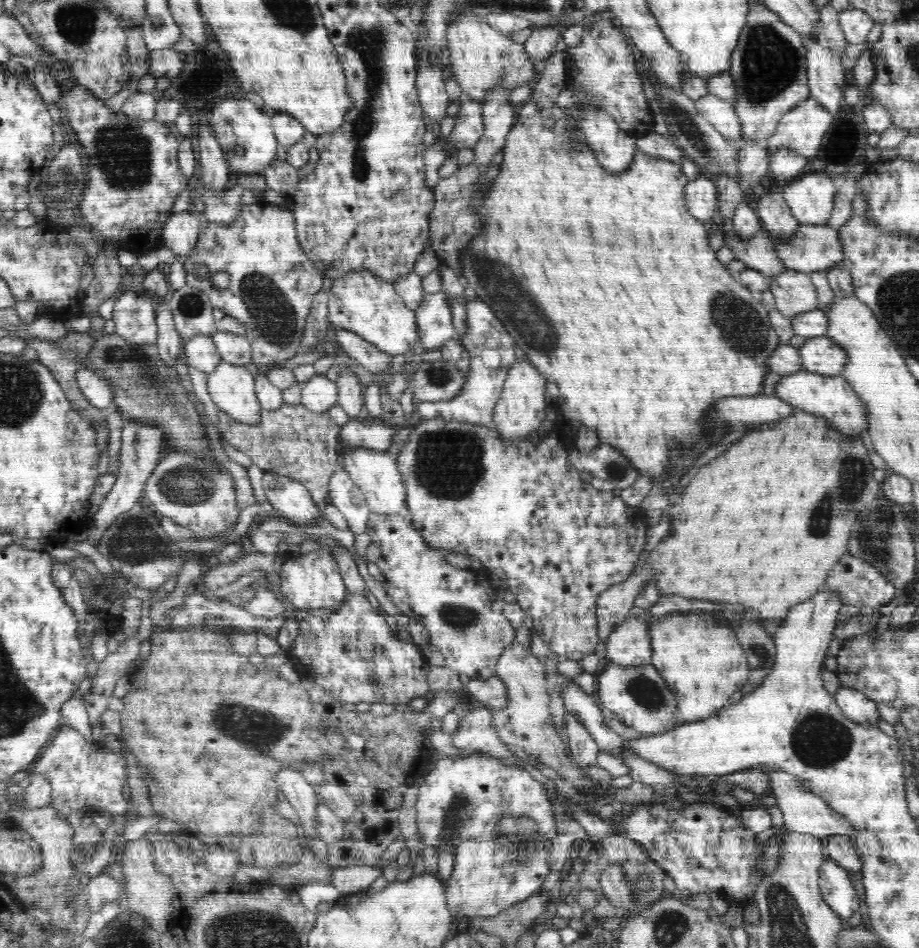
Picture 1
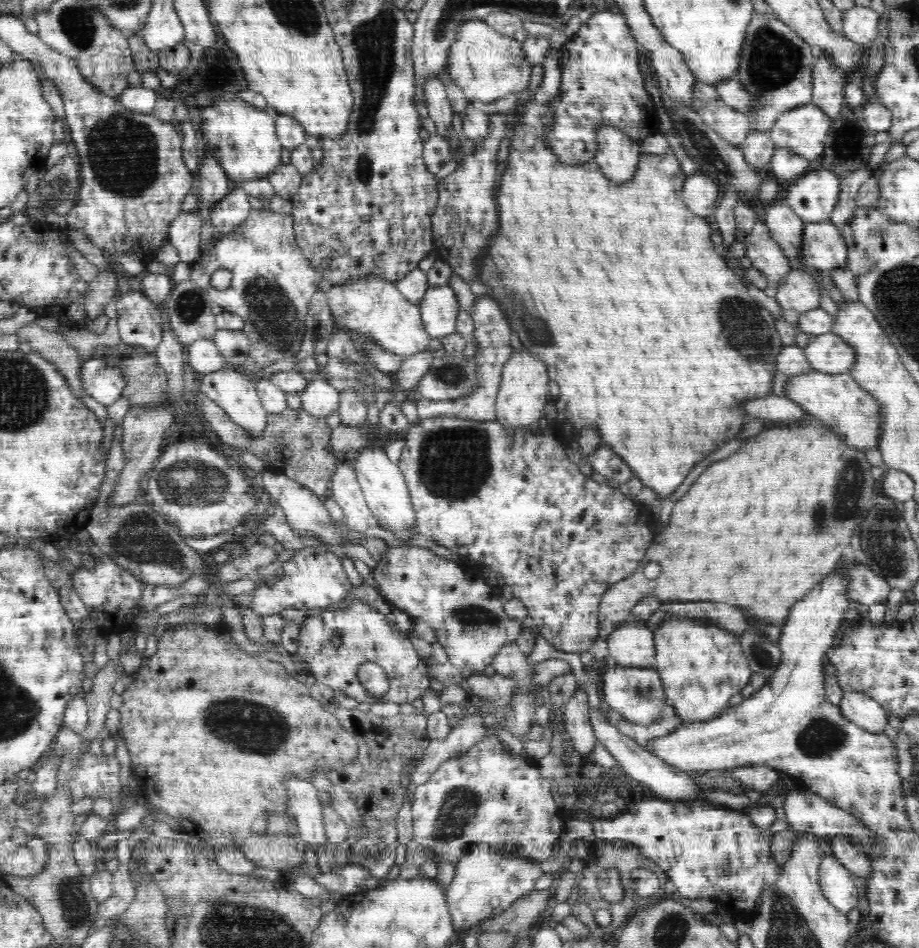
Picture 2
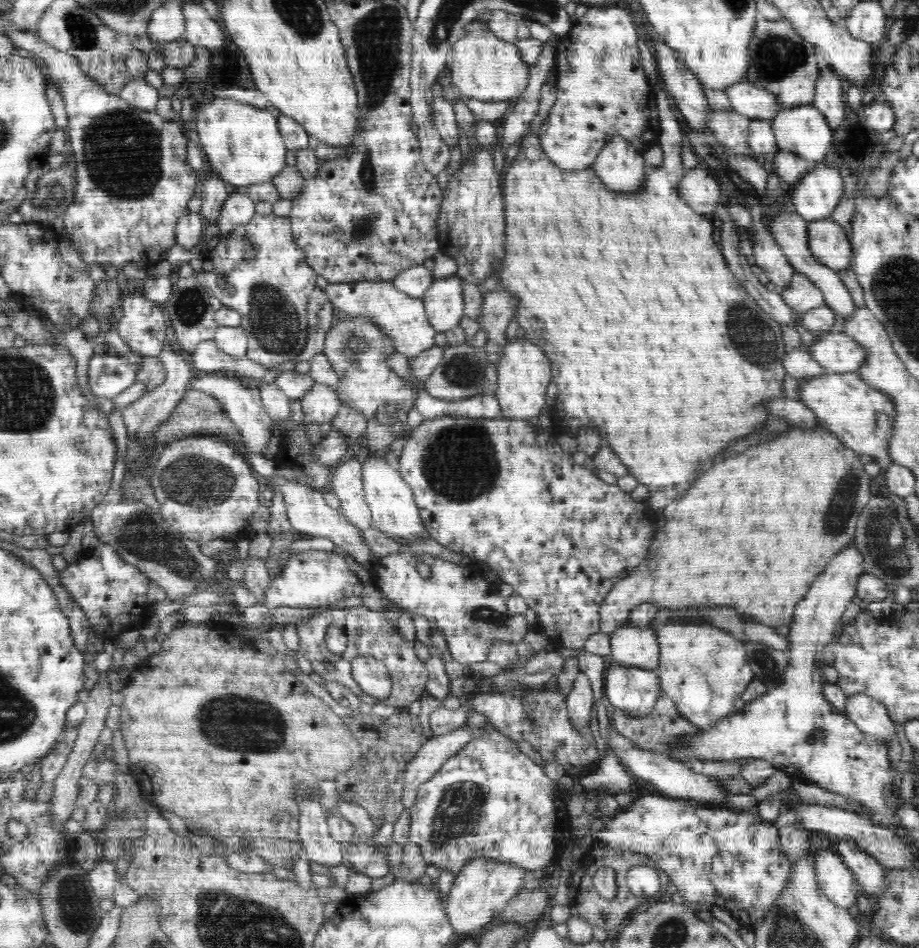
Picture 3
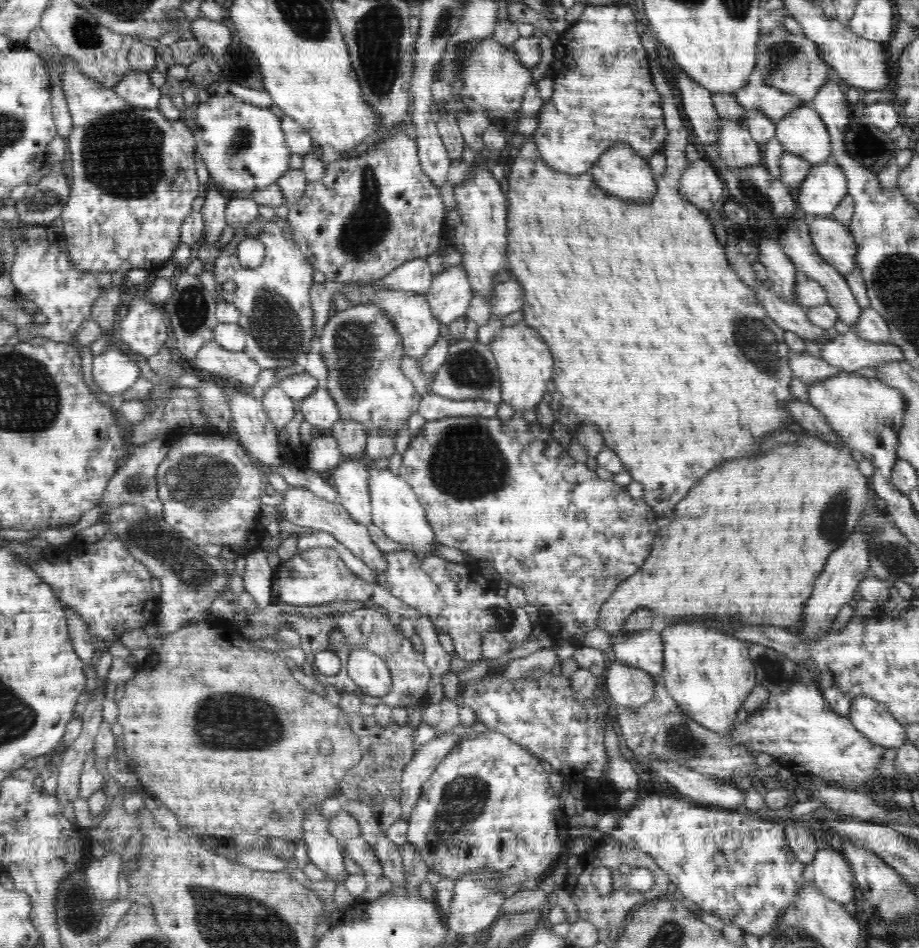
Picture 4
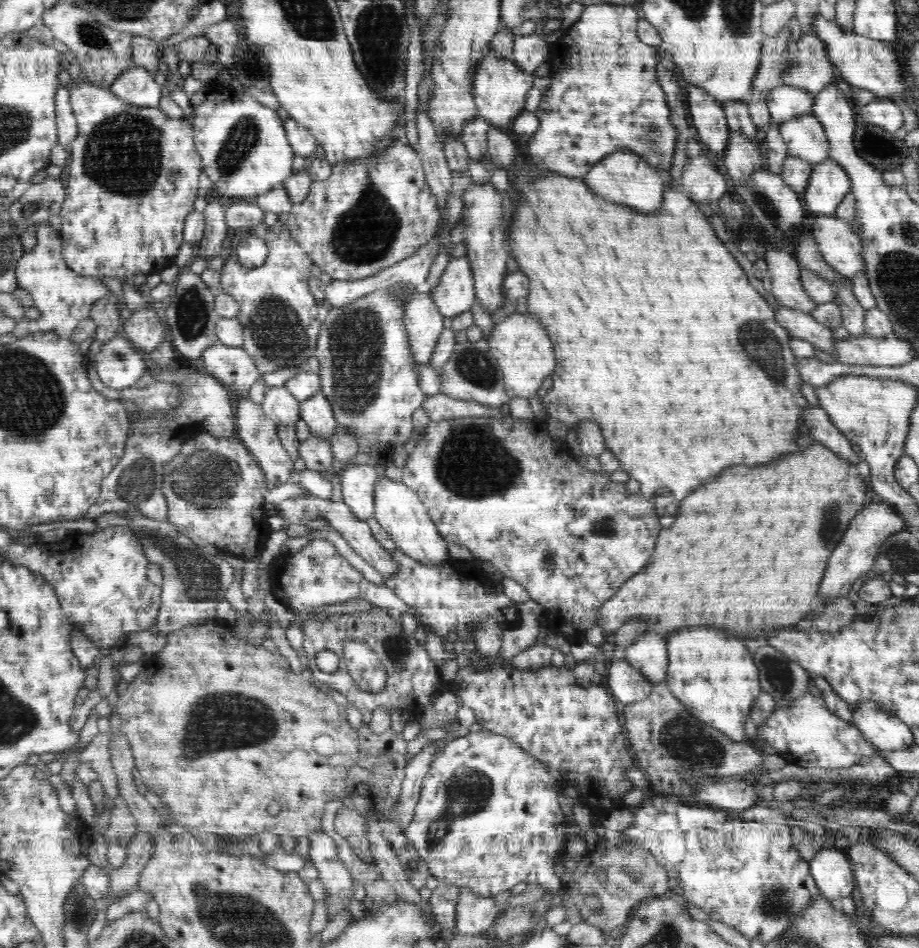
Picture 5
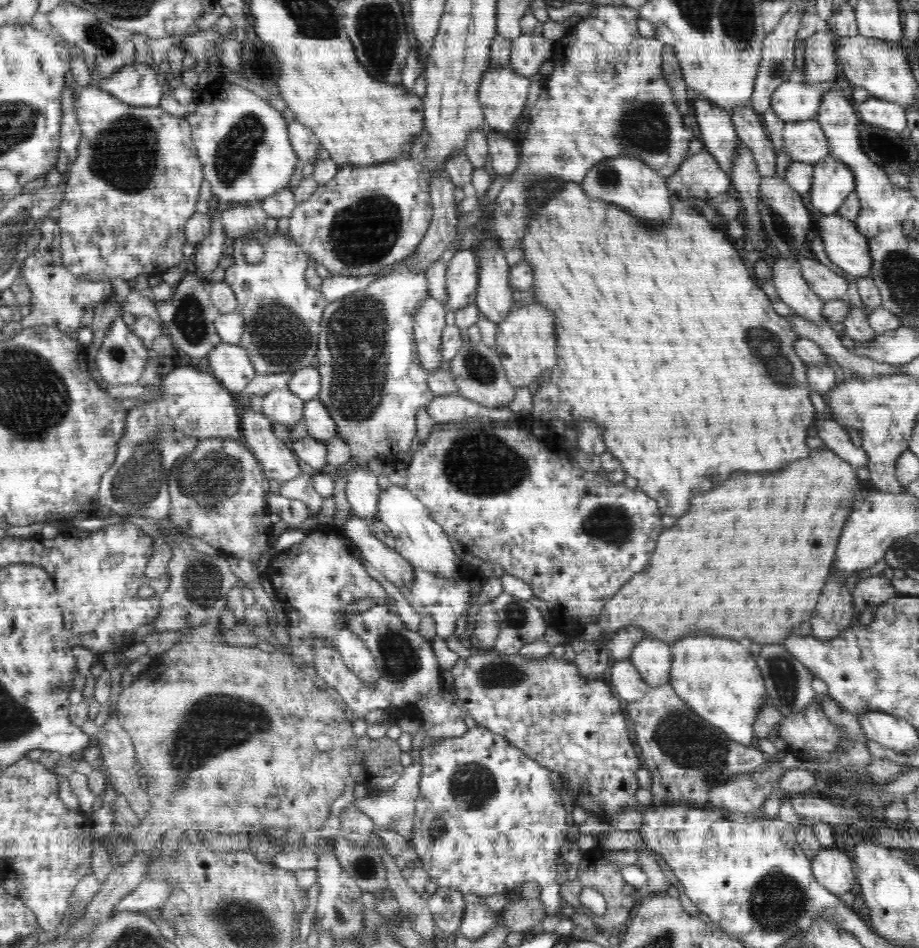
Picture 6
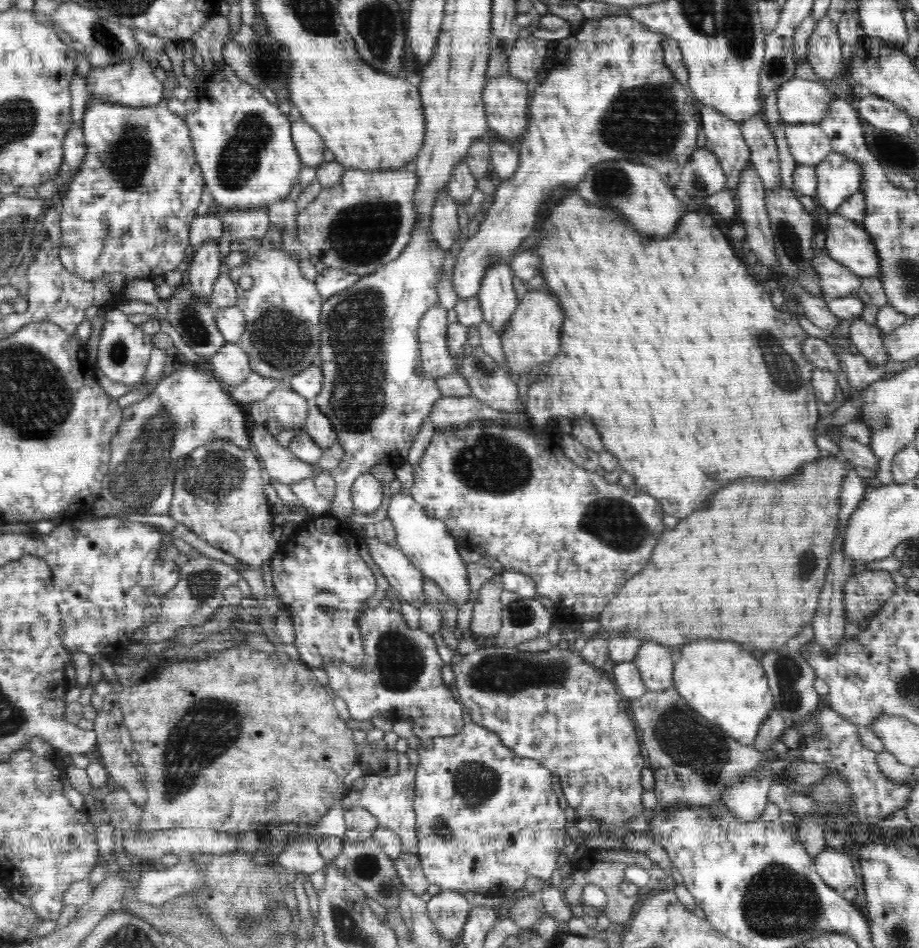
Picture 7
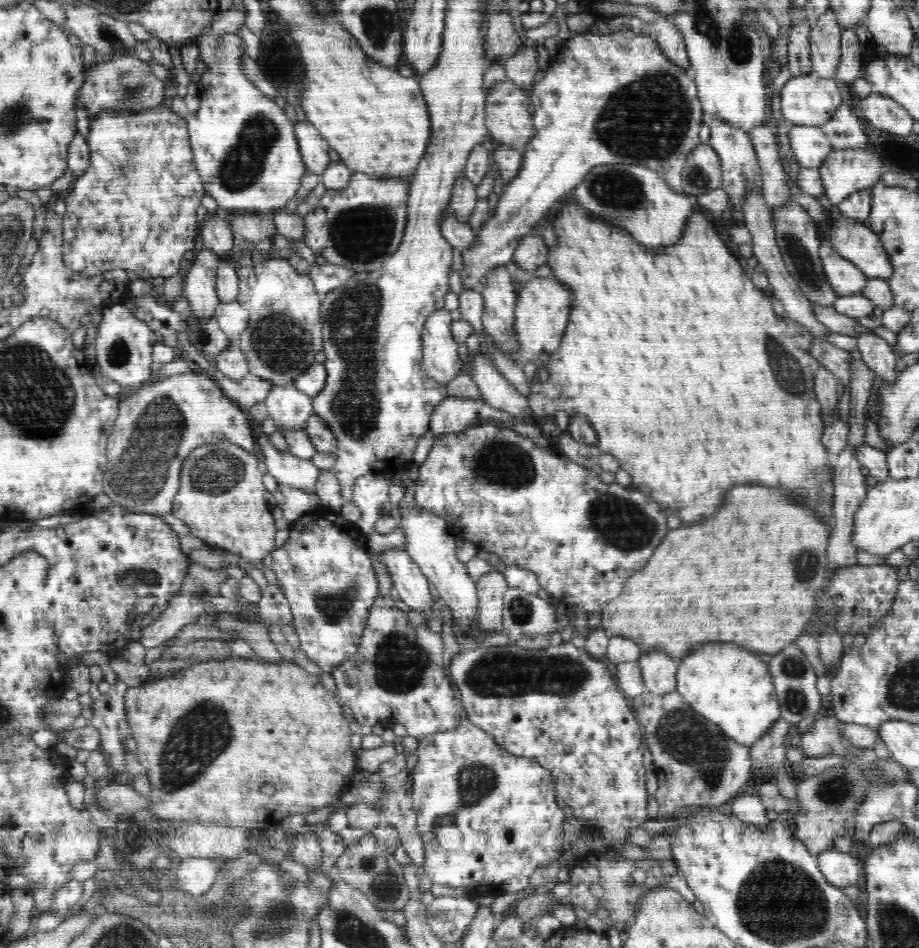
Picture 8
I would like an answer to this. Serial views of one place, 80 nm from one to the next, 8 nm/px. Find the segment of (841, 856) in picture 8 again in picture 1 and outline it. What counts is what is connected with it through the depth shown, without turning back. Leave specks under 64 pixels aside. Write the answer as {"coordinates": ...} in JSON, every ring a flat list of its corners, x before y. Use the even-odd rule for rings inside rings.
{"coordinates":[[826,860,820,867,819,876,819,889,824,902,846,921,860,906,848,873,849,870,842,868,836,861]]}

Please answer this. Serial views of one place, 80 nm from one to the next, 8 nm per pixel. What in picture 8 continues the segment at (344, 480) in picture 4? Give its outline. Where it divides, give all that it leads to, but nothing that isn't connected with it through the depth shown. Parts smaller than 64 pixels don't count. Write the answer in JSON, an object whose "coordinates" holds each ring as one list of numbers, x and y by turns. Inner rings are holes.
{"coordinates":[[377,472,365,474,356,480,352,501,362,513,361,519,356,524,362,535,373,534,375,523,384,516,382,504,390,501,388,496,390,484,390,480]]}

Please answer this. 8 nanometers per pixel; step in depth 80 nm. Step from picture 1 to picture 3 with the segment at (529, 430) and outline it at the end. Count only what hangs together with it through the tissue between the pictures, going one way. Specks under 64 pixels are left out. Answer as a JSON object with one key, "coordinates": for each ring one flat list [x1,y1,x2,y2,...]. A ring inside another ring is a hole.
{"coordinates":[[514,328,508,334,508,344,502,350,496,371,497,392,495,397,499,402,501,418,512,421,529,421,534,416,539,416,542,407,546,406,546,388,553,380,551,362,544,351,525,338,523,332]]}

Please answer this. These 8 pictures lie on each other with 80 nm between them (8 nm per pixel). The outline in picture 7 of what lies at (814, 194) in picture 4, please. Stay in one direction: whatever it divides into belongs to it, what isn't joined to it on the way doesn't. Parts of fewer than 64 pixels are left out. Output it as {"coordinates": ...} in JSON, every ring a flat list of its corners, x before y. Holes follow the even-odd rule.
{"coordinates":[[832,152,815,166,818,177,815,202,819,208,834,213,851,194,861,190,862,168,841,152]]}

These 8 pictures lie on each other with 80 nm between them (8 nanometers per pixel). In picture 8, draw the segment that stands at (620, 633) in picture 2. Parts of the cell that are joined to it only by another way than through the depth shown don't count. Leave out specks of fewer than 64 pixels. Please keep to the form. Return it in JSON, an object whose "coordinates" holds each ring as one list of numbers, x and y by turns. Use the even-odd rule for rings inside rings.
{"coordinates":[[647,650,637,662,648,692,663,695,675,690,679,661,660,650]]}

